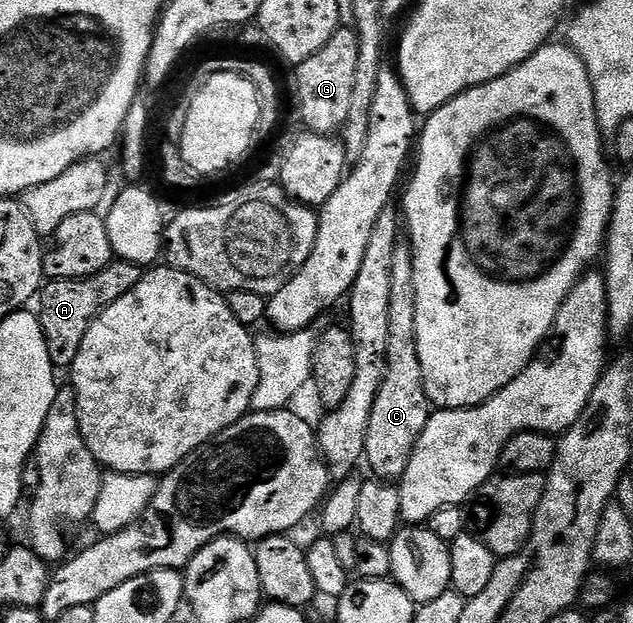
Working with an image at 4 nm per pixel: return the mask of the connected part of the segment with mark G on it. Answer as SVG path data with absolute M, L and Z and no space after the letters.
M341 26L333 38L329 38L329 42L325 42L325 46L313 54L313 58L305 58L305 62L294 69L295 96L299 99L299 116L303 119L304 129L324 134L335 134L342 129L345 118L349 118L359 49L354 27Z

